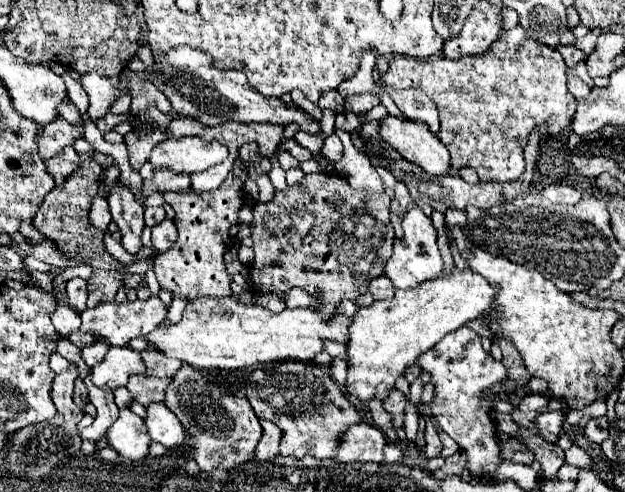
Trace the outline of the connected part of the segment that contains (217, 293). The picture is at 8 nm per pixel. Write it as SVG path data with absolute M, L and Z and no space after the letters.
M232 172L224 180L224 184L212 192L166 192L164 200L174 208L174 224L178 228L176 244L156 254L154 272L162 290L170 290L172 296L178 298L224 298L232 296L230 290L230 274L224 266L224 252L230 242L230 226L238 220L238 210L244 200L244 184Z

